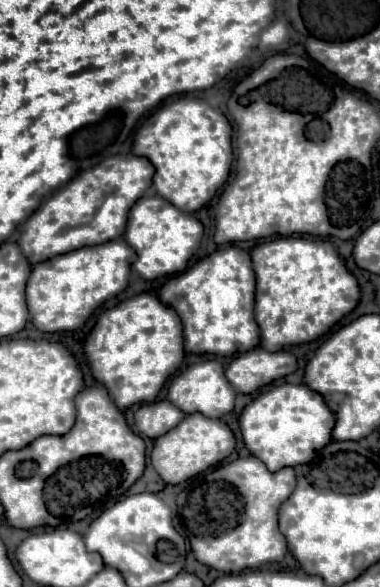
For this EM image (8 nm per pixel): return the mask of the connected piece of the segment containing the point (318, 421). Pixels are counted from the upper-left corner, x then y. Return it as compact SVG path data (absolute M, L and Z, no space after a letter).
M283 383L261 391L241 413L239 429L245 447L261 459L269 471L303 465L331 441L335 417L325 405L323 397L307 385Z

